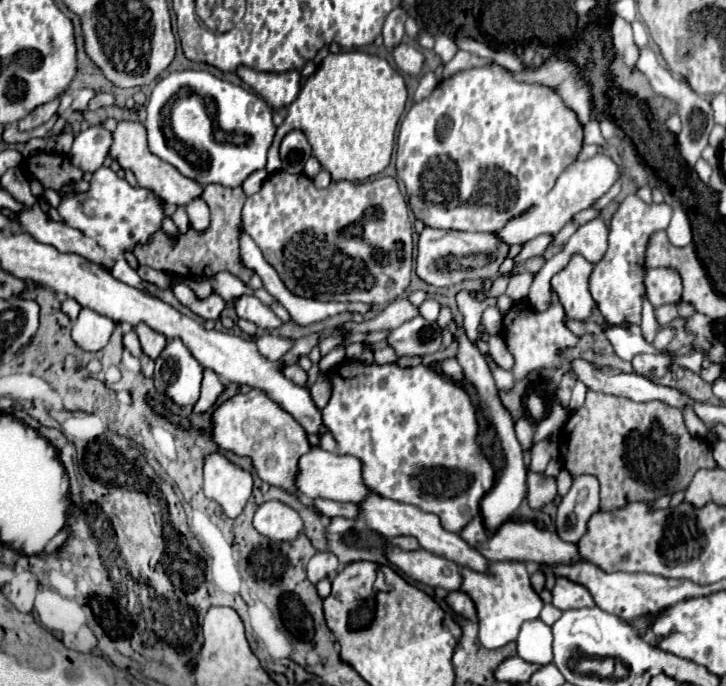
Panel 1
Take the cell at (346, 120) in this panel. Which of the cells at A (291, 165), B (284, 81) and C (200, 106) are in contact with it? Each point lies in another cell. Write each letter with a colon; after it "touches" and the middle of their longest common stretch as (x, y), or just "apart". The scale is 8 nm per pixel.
A: touches (283, 138)
B: touches (296, 96)
C: touches (270, 146)

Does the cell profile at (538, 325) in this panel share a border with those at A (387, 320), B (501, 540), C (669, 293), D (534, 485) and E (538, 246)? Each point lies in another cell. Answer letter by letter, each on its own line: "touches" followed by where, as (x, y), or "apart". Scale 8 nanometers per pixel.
A: apart
B: apart
C: apart
D: apart
E: apart

